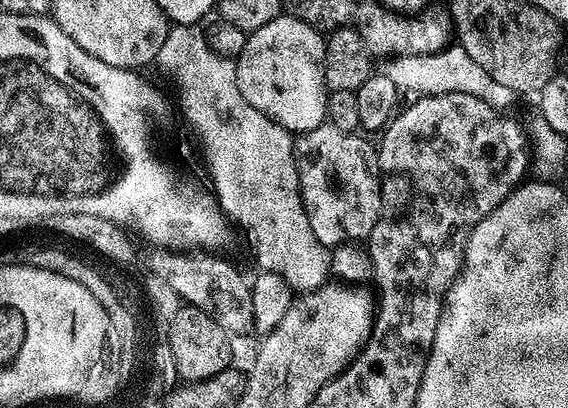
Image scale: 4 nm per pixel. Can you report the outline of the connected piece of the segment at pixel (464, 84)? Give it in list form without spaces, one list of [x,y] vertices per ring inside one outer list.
[[[450,45],[442,51],[430,55],[394,55],[386,58],[380,74],[386,75],[396,85],[398,92],[413,92],[416,96],[442,95],[443,93],[471,93],[471,97],[479,97],[479,101],[487,101],[487,105],[505,109],[515,93],[507,89],[507,85],[499,85],[491,73],[487,73],[459,45]]]

